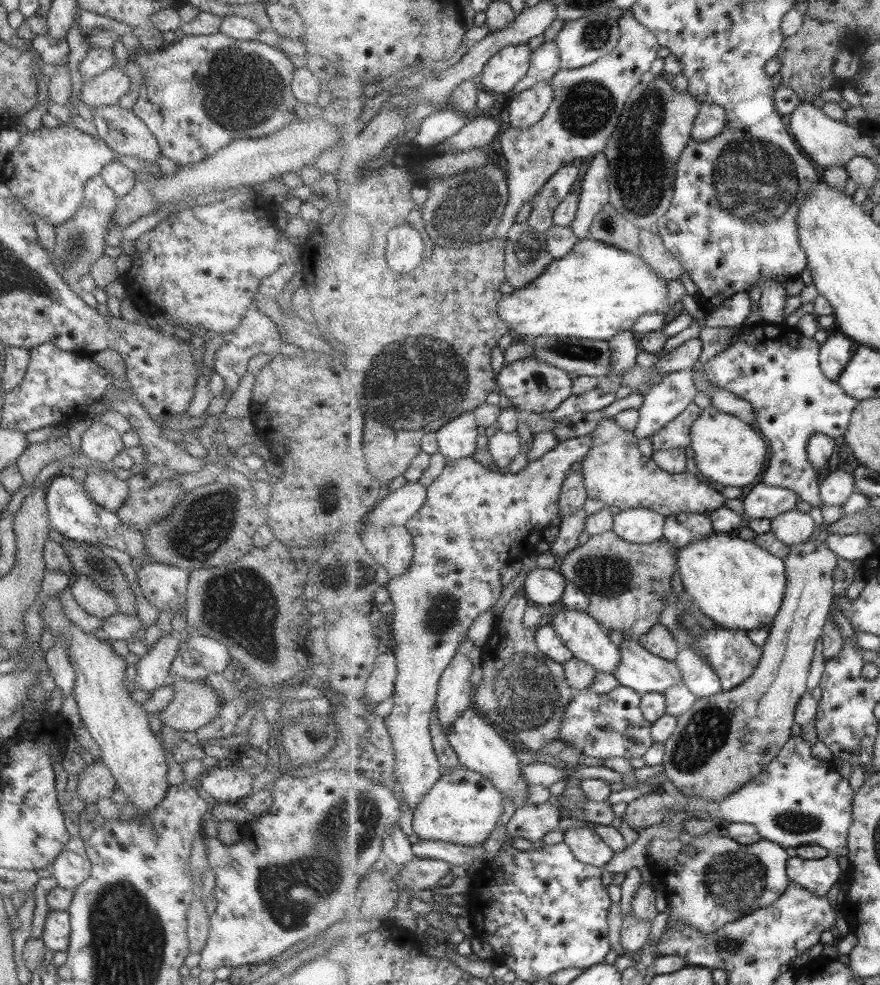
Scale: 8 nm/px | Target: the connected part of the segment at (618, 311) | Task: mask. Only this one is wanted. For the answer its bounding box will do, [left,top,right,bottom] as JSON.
[499,239,680,341]

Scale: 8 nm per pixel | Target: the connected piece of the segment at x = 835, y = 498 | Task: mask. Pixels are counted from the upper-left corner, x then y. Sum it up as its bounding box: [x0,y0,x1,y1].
[820,470,858,506]

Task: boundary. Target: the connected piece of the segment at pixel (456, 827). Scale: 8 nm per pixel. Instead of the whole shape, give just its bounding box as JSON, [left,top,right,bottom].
[415,768,505,846]

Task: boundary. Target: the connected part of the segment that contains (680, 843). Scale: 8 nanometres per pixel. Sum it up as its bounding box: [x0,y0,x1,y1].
[645,828,791,934]

